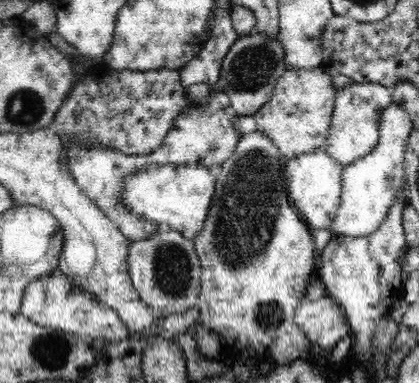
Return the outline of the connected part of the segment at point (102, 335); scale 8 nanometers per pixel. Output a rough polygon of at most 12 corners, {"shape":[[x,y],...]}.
{"shape":[[59,269],[29,284],[20,312],[81,346],[129,337],[117,312]]}

